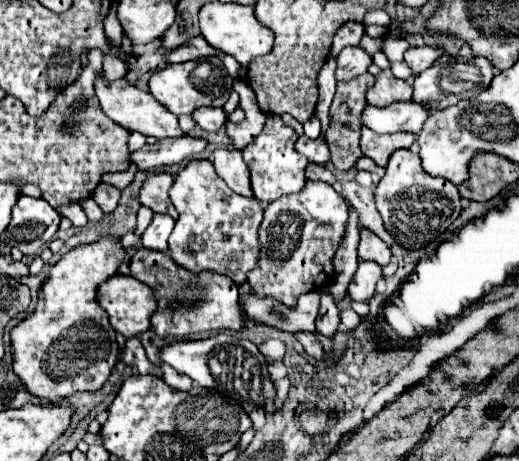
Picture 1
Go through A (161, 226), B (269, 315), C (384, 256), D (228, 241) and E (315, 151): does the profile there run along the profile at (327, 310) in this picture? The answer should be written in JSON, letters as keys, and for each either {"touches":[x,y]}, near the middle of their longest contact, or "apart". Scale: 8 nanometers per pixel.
{"A":"apart","B":{"touches":[318,310]},"C":"apart","D":"apart","E":"apart"}

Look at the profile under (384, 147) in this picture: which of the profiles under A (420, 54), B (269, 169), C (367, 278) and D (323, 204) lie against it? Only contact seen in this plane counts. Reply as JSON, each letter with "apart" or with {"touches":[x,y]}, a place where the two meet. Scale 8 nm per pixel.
{"A":"apart","B":"apart","C":"apart","D":"apart"}

